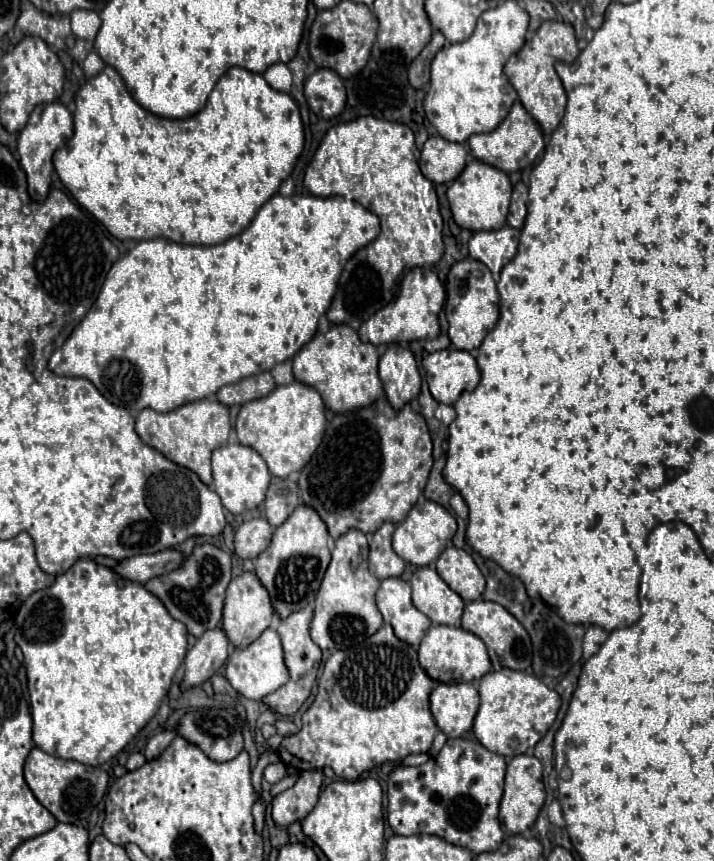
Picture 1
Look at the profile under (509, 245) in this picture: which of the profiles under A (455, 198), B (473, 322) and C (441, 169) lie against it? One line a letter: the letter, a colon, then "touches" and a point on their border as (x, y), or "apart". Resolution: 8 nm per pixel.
A: touches (490, 229)
B: touches (484, 265)
C: apart

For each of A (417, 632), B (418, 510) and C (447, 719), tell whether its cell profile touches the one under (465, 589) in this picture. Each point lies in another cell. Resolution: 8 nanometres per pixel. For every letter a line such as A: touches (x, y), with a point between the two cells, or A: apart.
A: apart
B: touches (441, 553)
C: apart

